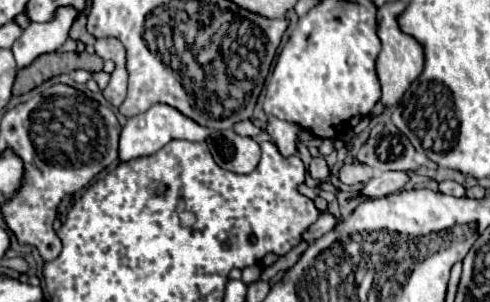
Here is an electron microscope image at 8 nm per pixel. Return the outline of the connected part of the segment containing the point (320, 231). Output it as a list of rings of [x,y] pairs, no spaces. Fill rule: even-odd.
[[[325,211],[325,213],[309,227],[309,237],[311,237],[311,239],[319,239],[319,237],[323,237],[325,233],[329,233],[335,225],[337,225],[335,215],[331,215],[329,211]]]

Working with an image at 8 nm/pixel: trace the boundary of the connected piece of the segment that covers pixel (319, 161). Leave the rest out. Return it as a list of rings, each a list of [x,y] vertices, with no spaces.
[[[315,157],[315,159],[311,161],[311,165],[309,165],[309,175],[311,175],[313,179],[321,179],[321,181],[329,179],[329,167],[327,167],[327,163],[325,163],[323,157]]]

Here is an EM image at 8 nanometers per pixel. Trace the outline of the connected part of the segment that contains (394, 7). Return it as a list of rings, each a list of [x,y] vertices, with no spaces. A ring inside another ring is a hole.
[[[395,1],[395,3],[387,3],[383,7],[377,9],[377,37],[381,39],[381,51],[377,55],[377,63],[375,63],[375,71],[381,83],[381,103],[385,109],[393,107],[399,103],[399,99],[403,97],[403,93],[409,89],[409,85],[419,77],[419,73],[423,71],[423,49],[421,45],[399,31],[397,27],[397,15],[405,9],[405,1]]]

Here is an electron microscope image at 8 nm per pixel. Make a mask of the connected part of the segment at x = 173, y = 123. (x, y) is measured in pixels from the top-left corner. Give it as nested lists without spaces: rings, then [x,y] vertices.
[[[153,105],[149,111],[135,115],[127,121],[127,125],[121,129],[121,137],[119,137],[119,159],[121,161],[131,161],[137,157],[147,157],[157,153],[161,147],[165,147],[167,143],[175,141],[175,139],[185,139],[185,141],[205,141],[209,135],[207,127],[201,127],[197,123],[193,123],[193,119],[185,117],[183,113],[179,113],[177,109],[169,107],[169,105]]]

